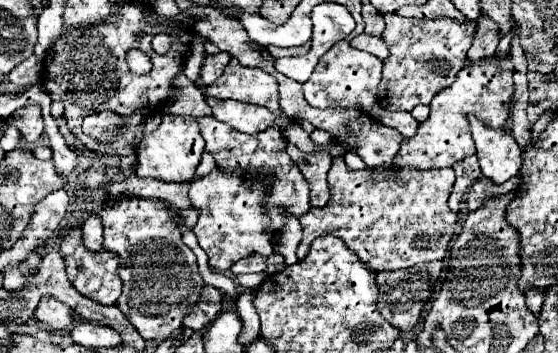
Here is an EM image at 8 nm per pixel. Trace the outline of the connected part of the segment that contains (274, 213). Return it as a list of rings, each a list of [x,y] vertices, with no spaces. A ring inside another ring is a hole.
[[[200,117],[198,123],[200,123],[202,137],[206,141],[206,151],[210,151],[214,155],[216,163],[222,169],[248,169],[248,171],[274,173],[272,193],[266,197],[266,209],[268,209],[268,217],[274,223],[274,229],[282,229],[286,223],[286,219],[280,217],[280,211],[288,211],[294,217],[302,217],[310,211],[310,187],[308,187],[306,179],[302,177],[300,169],[294,165],[294,161],[290,161],[290,157],[286,153],[286,139],[280,129],[246,135],[246,133],[232,129],[230,125],[216,121],[214,117]]]

